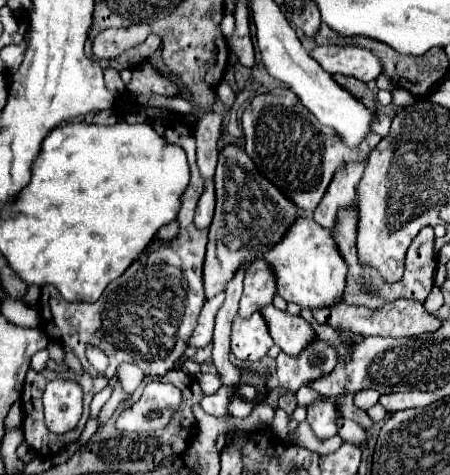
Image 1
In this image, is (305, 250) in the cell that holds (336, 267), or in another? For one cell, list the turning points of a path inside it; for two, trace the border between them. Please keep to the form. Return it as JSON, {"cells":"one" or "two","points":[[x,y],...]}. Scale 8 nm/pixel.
{"cells":"one","points":[[321,262]]}

